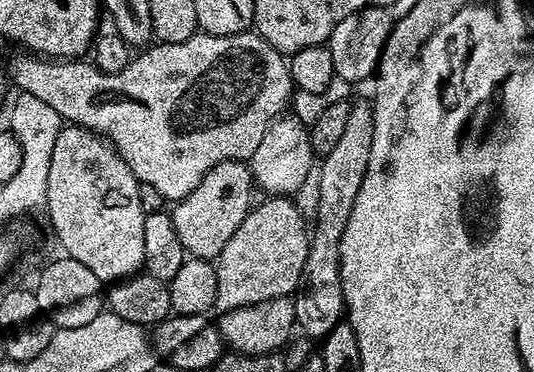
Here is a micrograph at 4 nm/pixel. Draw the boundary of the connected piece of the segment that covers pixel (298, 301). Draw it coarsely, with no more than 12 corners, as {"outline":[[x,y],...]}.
{"outline":[[350,103],[323,156],[317,225],[293,298],[306,337],[342,323],[339,246],[375,138],[372,103]]}

